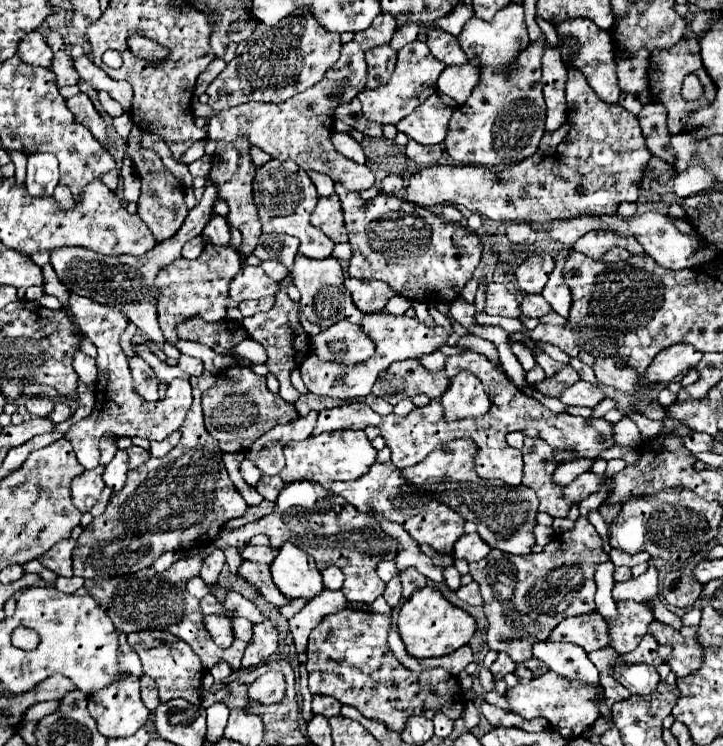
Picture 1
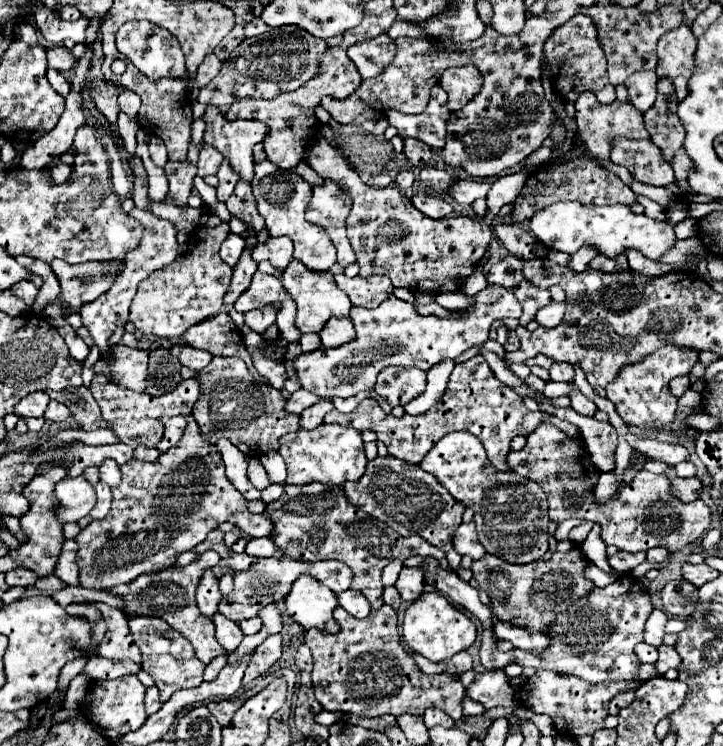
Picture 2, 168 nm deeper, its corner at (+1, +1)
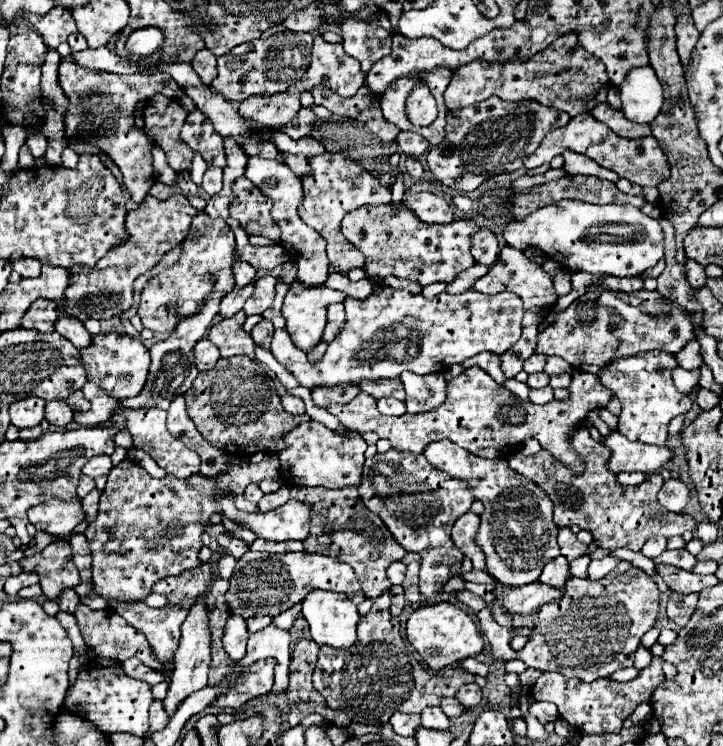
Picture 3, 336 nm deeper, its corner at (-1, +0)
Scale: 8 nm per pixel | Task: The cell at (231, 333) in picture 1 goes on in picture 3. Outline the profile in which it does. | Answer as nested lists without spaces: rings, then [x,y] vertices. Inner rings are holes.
[[[238,311],[234,317],[226,317],[216,321],[210,331],[208,331],[208,339],[220,349],[220,355],[226,357],[234,357],[234,355],[248,355],[250,359],[254,359],[254,341],[250,337],[250,333],[246,333],[242,329],[242,323],[246,319],[244,311]]]

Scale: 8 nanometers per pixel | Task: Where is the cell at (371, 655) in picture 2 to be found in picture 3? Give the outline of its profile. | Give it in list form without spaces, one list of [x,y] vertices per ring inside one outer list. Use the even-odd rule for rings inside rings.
[[[390,595],[374,599],[368,615],[358,621],[358,641],[350,649],[320,645],[314,669],[314,689],[326,699],[330,709],[346,711],[358,723],[388,723],[394,711],[422,713],[426,707],[440,705],[444,697],[454,697],[458,689],[472,683],[474,675],[460,667],[448,667],[444,673],[424,669],[420,655],[402,639],[400,621],[390,615]]]

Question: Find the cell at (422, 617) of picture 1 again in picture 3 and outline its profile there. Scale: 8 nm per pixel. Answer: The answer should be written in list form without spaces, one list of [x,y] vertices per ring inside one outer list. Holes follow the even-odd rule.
[[[452,603],[422,605],[420,609],[416,609],[406,623],[406,639],[434,671],[440,671],[446,665],[458,663],[466,657],[476,657],[484,647],[484,639],[472,617]]]

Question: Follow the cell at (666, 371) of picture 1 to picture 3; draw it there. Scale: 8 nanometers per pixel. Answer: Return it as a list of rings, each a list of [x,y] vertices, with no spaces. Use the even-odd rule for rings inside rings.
[[[648,351],[648,353],[642,353],[642,355],[632,355],[632,357],[610,361],[606,371],[602,371],[602,375],[598,377],[602,381],[602,385],[608,387],[620,399],[622,413],[620,413],[618,431],[624,437],[628,437],[630,441],[642,441],[642,443],[652,443],[652,445],[666,445],[666,441],[668,441],[668,423],[676,415],[682,415],[682,413],[686,413],[692,407],[690,397],[682,395],[680,391],[676,391],[676,387],[672,383],[672,369],[674,367],[678,367],[674,355],[670,355],[666,351]]]

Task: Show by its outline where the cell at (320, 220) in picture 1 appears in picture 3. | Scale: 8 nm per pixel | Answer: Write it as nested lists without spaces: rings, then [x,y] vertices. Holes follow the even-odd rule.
[[[320,155],[310,159],[310,167],[312,167],[312,175],[302,179],[304,185],[304,201],[298,207],[300,217],[306,225],[310,225],[312,229],[316,229],[326,241],[328,241],[328,259],[330,265],[338,271],[338,273],[348,273],[354,267],[364,267],[364,255],[360,251],[356,251],[356,247],[342,235],[340,231],[340,221],[344,219],[346,213],[368,205],[368,203],[390,203],[392,201],[392,193],[386,185],[382,185],[372,173],[364,171],[362,165],[358,165],[356,161],[344,157],[344,155]]]

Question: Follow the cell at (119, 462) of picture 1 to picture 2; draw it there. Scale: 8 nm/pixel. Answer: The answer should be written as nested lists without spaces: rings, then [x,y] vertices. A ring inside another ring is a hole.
[[[104,460],[98,466],[98,474],[100,474],[100,480],[106,482],[108,486],[118,486],[120,484],[120,468],[114,460]]]

